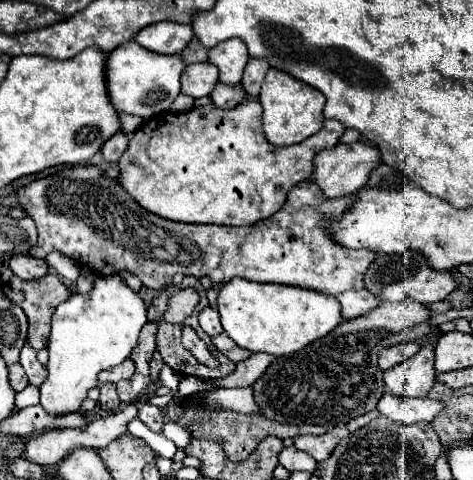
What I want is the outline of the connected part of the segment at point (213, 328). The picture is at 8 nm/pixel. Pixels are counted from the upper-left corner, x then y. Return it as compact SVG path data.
M207 307L207 309L203 309L199 313L199 323L201 323L203 331L209 337L215 337L215 335L221 335L223 333L223 327L221 327L221 321L219 321L219 313L213 307Z

